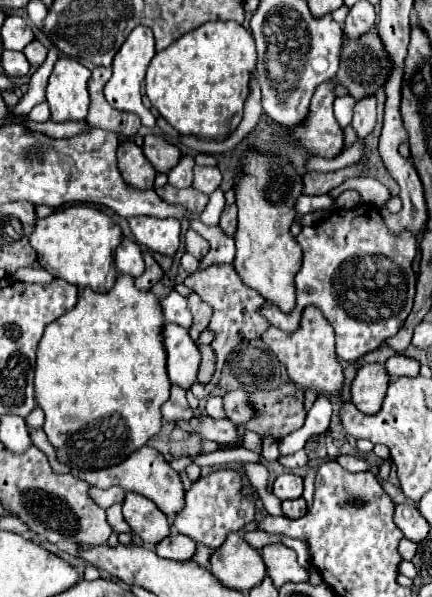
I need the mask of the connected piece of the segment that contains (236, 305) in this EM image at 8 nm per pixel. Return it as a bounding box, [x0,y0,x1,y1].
[183,264,271,398]

